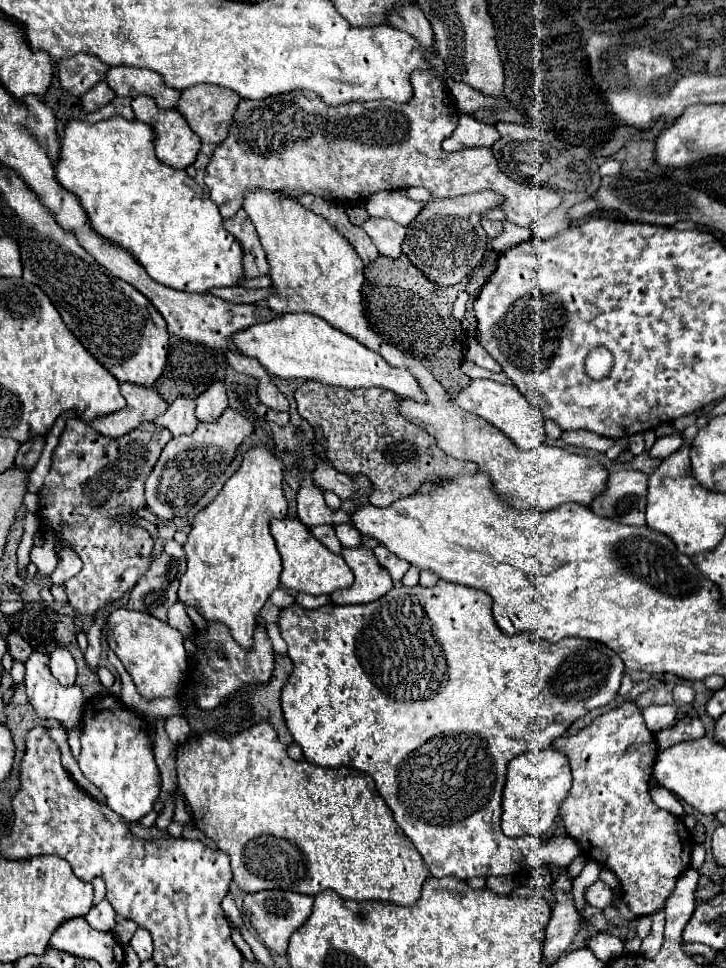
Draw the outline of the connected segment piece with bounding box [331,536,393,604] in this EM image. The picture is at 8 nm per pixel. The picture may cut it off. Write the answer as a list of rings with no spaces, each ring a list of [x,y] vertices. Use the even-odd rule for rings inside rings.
[[[361,536],[361,544],[355,548],[343,548],[341,558],[355,574],[353,586],[345,590],[337,590],[331,594],[333,604],[367,604],[385,596],[391,588],[391,576],[377,564],[373,550],[379,544],[369,540],[369,536]]]

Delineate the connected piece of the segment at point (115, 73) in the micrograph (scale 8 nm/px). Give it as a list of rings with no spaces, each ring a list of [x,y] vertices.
[[[129,66],[109,68],[107,84],[119,96],[131,96],[131,98],[139,94],[153,96],[161,108],[175,108],[177,96],[181,96],[181,90],[169,88],[165,82],[161,82],[161,76],[157,76],[157,72]]]

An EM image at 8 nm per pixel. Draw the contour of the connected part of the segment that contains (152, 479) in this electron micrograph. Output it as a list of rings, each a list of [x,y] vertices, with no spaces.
[[[227,408],[223,416],[213,424],[199,424],[195,432],[173,438],[163,448],[153,472],[145,482],[147,508],[161,520],[185,516],[197,504],[197,500],[215,484],[215,480],[223,476],[223,472],[233,462],[237,448],[249,436],[253,436],[253,424],[237,410]]]

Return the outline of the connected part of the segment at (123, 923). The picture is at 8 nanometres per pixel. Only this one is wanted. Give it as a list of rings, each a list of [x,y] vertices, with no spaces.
[[[119,920],[119,924],[117,924],[117,928],[113,930],[113,934],[115,934],[115,938],[117,938],[121,944],[129,944],[129,940],[131,940],[131,936],[135,934],[137,928],[139,928],[139,926],[137,926],[133,920]]]

